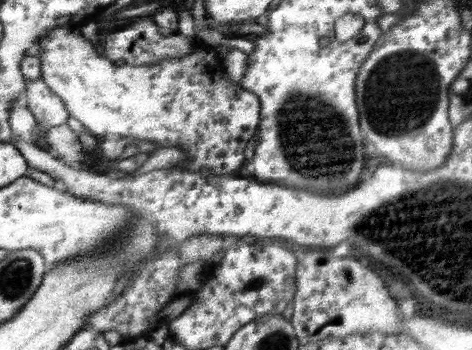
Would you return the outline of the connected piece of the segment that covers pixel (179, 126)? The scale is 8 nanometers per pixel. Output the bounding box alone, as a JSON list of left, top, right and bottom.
[33,27,259,177]

